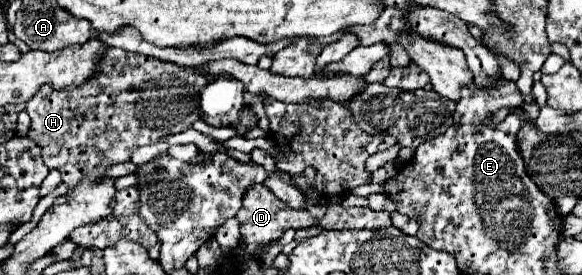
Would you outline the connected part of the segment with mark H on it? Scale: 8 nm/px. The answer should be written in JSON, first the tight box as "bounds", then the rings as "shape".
{"bounds":[27,48,207,188],"shape":[[[109,48],[109,52],[105,54],[105,58],[101,60],[103,66],[99,66],[99,74],[93,76],[89,82],[85,82],[83,86],[71,86],[71,88],[65,88],[65,90],[49,90],[49,86],[45,86],[45,90],[41,90],[41,94],[37,94],[37,98],[29,100],[27,102],[27,114],[31,116],[31,128],[29,128],[29,138],[33,138],[41,150],[43,150],[43,162],[49,170],[59,170],[61,172],[61,180],[63,184],[67,184],[69,188],[75,188],[83,178],[89,178],[89,180],[95,180],[97,176],[101,176],[109,166],[113,164],[119,164],[119,162],[127,162],[131,158],[131,152],[137,150],[139,146],[147,146],[147,144],[155,144],[159,142],[163,136],[167,134],[177,134],[177,132],[183,132],[187,130],[195,120],[199,120],[199,92],[201,88],[207,84],[207,78],[203,74],[197,74],[197,72],[187,72],[187,70],[179,70],[175,72],[177,68],[173,68],[173,72],[169,70],[169,64],[167,62],[161,62],[161,60],[155,60],[151,56],[143,56],[143,54],[133,54],[133,52],[125,52],[121,48]]]}

